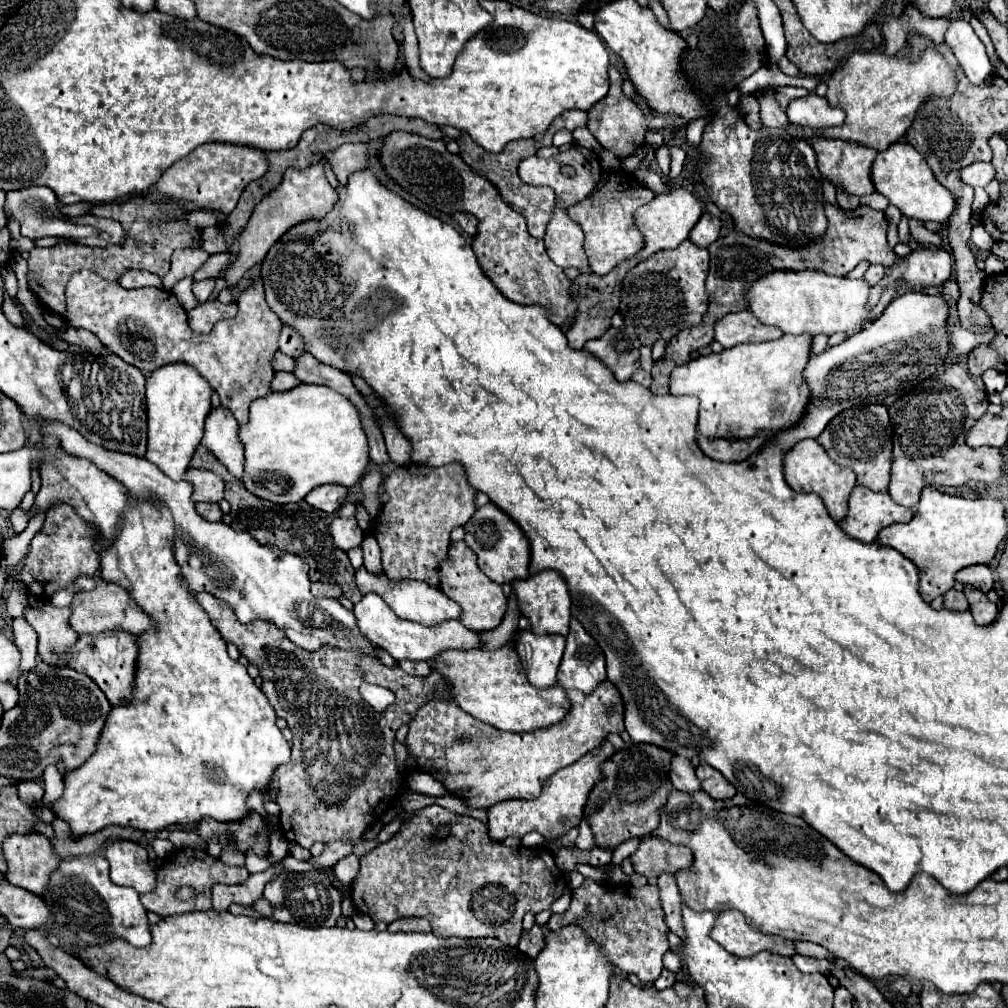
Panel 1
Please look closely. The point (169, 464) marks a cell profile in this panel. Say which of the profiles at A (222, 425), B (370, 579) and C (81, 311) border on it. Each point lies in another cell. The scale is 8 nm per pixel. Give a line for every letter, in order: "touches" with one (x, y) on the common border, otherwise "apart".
A: touches (203, 426)
B: apart
C: touches (189, 364)

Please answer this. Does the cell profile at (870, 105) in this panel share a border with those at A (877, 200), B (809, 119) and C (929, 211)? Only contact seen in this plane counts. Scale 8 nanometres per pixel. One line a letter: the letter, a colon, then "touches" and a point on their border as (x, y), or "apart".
A: apart
B: touches (836, 107)
C: touches (888, 146)

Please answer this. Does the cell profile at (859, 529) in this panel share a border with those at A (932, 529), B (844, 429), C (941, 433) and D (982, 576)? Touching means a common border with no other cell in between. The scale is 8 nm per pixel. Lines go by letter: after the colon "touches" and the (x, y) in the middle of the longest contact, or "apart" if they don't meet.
A: touches (895, 523)
B: touches (871, 489)
C: touches (899, 503)
D: apart

